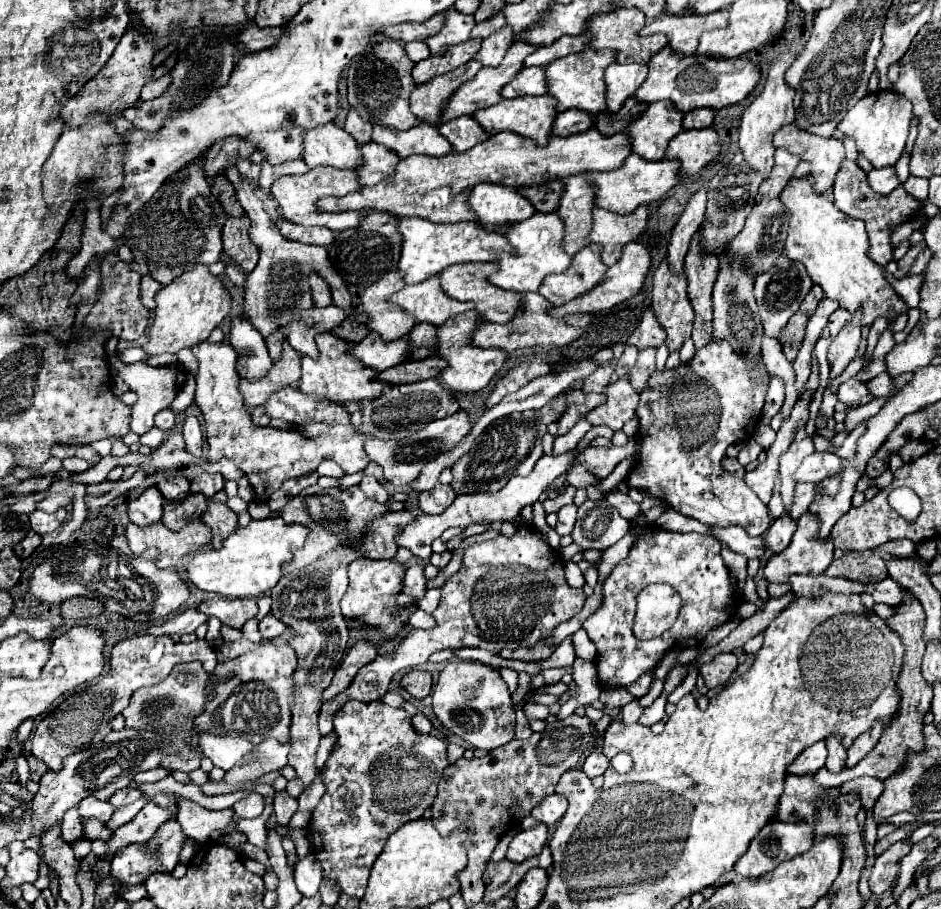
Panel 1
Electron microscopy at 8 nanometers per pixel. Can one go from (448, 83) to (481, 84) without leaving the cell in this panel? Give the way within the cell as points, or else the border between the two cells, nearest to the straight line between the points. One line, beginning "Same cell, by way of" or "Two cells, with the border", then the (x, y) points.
Two cells, with the border (440, 124), (441, 112), (444, 111), (448, 99), (462, 86), (462, 83), (469, 82), (469, 80), (475, 78), (482, 67)

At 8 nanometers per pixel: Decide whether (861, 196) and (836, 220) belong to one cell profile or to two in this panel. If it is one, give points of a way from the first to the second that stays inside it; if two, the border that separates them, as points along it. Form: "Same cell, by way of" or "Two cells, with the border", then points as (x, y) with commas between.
Two cells, with the border (833, 197), (835, 206), (839, 210), (864, 222), (870, 240), (869, 256), (872, 258), (872, 261), (877, 262), (877, 264), (883, 267)

